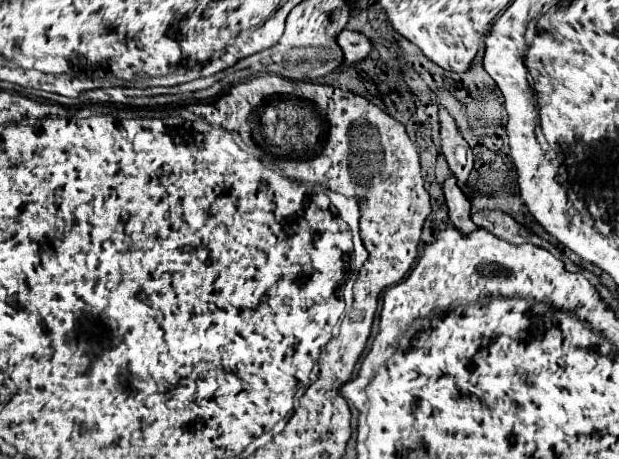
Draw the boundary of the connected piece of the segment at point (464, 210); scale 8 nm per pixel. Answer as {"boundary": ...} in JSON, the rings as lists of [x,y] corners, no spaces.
{"boundary":[[[455,176],[447,178],[447,182],[443,184],[443,190],[445,190],[447,208],[449,208],[449,220],[453,222],[453,226],[459,232],[465,232],[465,236],[475,232],[477,226],[471,222],[471,204],[469,204],[467,196],[463,196],[461,188],[457,186]]]}

